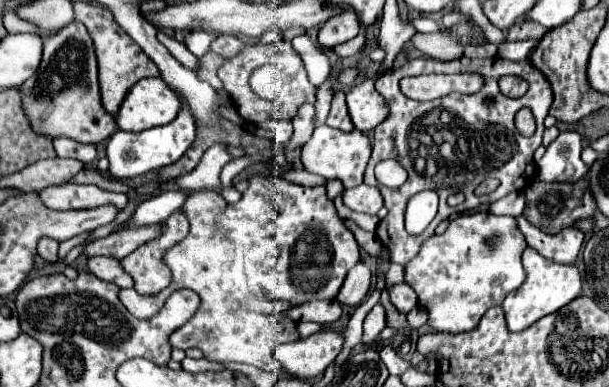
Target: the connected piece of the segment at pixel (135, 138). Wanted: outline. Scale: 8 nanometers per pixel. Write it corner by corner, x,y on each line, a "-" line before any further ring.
180,110
176,120
166,126
156,126
156,128
142,130
136,134
118,130
108,138
108,146
106,146
106,156
110,160
108,174
112,178
134,178
134,176
146,174
150,170
174,164
190,148
194,138
196,138
196,124
194,124
192,116
188,116
188,112
184,112
184,110

